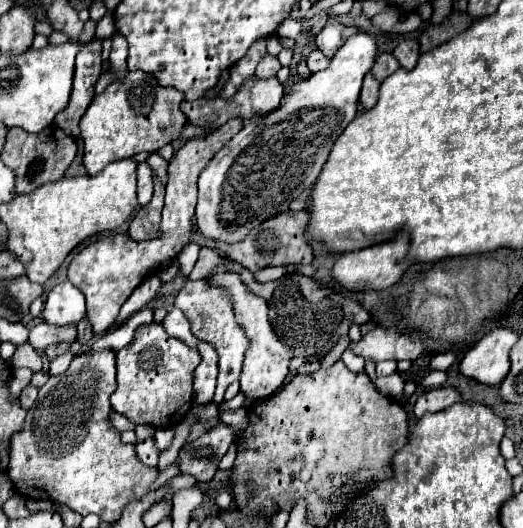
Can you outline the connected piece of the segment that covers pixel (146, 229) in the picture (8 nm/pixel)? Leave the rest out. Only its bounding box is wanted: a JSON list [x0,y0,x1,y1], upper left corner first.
[129,174,165,240]

